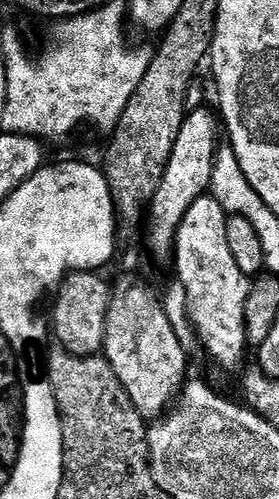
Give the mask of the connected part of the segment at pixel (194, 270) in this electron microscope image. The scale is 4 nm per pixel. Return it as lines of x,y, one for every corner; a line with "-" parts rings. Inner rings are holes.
205,193
182,221
176,234
174,264
180,270
179,282
188,294
188,317
196,328
199,346
220,367
236,367
244,359
244,350
250,347
246,337
244,306
250,286
230,251
227,240
229,214
218,205
211,194

